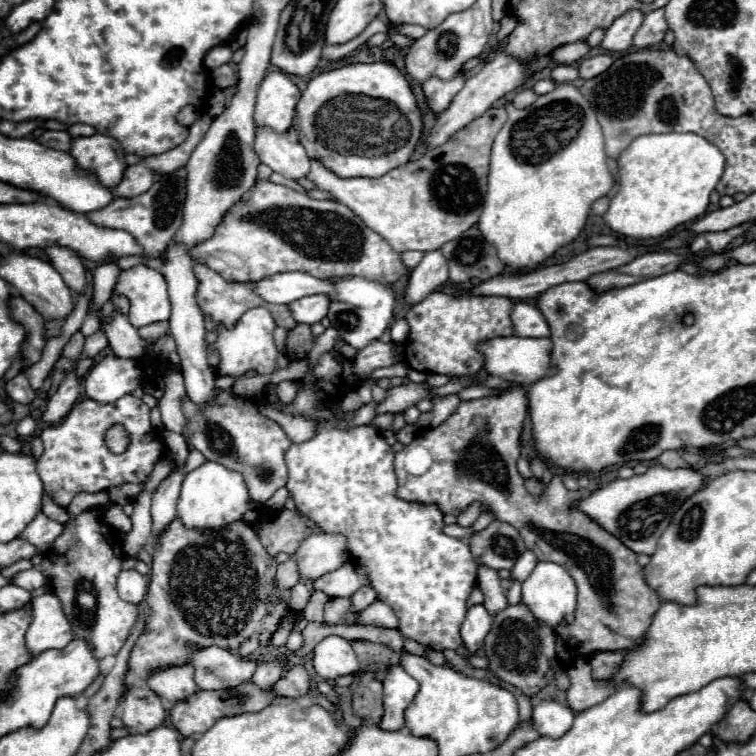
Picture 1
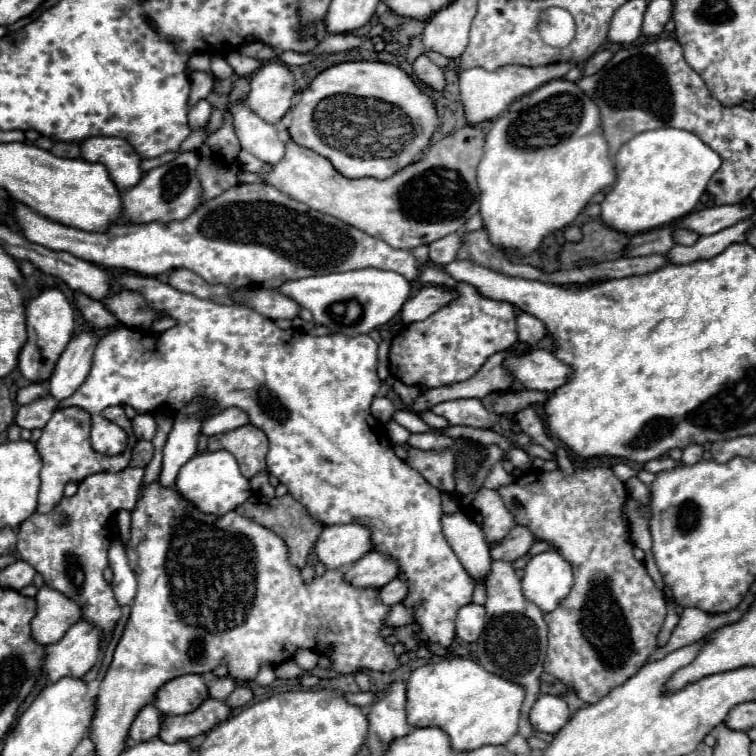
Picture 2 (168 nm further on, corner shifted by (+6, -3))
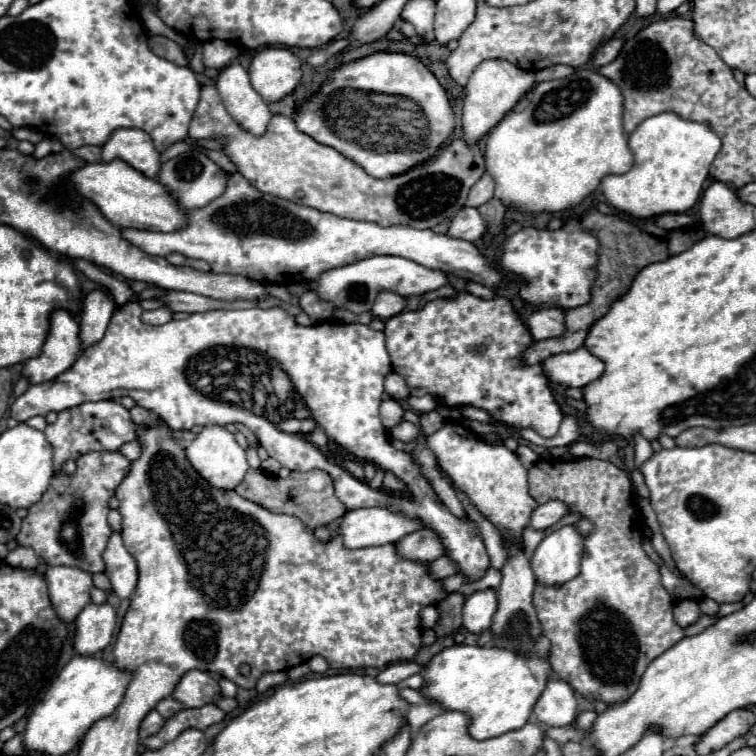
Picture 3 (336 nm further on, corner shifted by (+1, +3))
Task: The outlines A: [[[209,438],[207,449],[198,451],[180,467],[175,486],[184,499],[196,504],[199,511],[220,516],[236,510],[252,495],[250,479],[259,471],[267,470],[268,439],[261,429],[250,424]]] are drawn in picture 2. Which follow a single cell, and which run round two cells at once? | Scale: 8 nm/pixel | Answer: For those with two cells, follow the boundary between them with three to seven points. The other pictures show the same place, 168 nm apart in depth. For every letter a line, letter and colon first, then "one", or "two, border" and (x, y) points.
A: two, border (207, 449), (225, 448), (235, 459), (239, 471), (249, 480)

